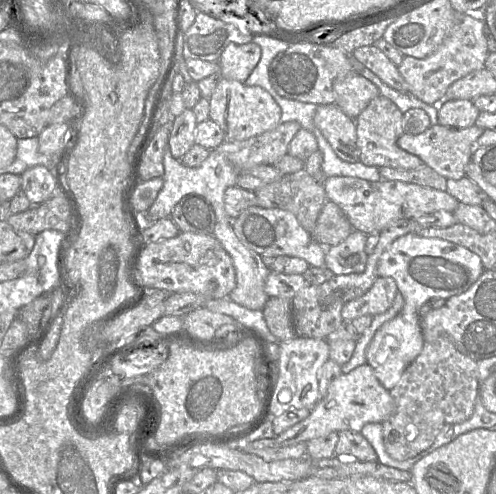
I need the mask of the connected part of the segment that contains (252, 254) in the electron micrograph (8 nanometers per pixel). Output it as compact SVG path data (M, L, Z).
M231 222L216 223L212 235L230 255L234 266L236 285L228 298L248 309L262 310L269 298L264 286L270 268L262 262L260 254L240 242Z

